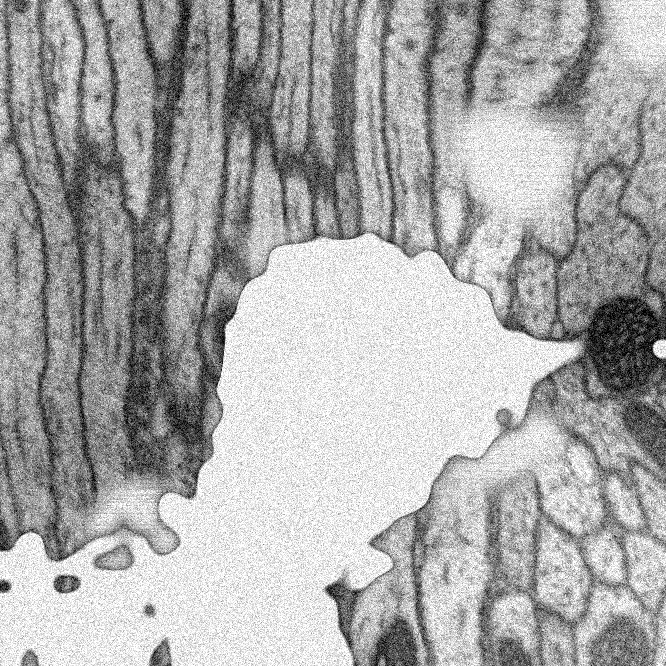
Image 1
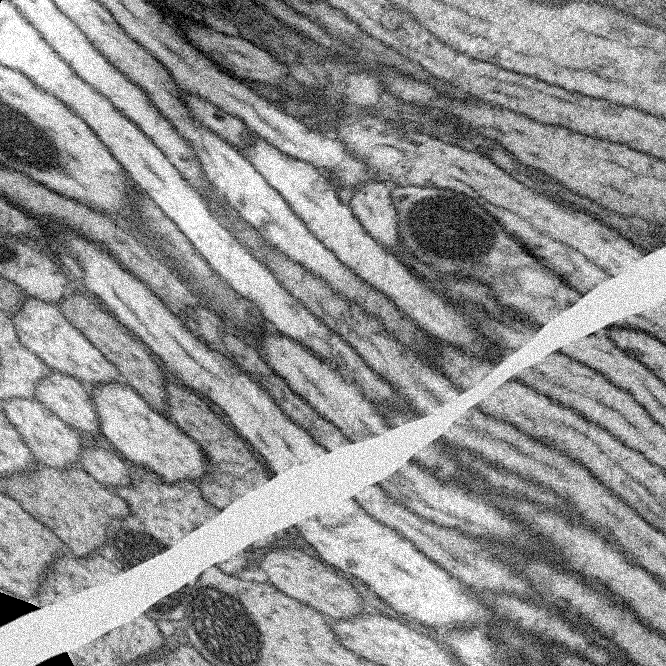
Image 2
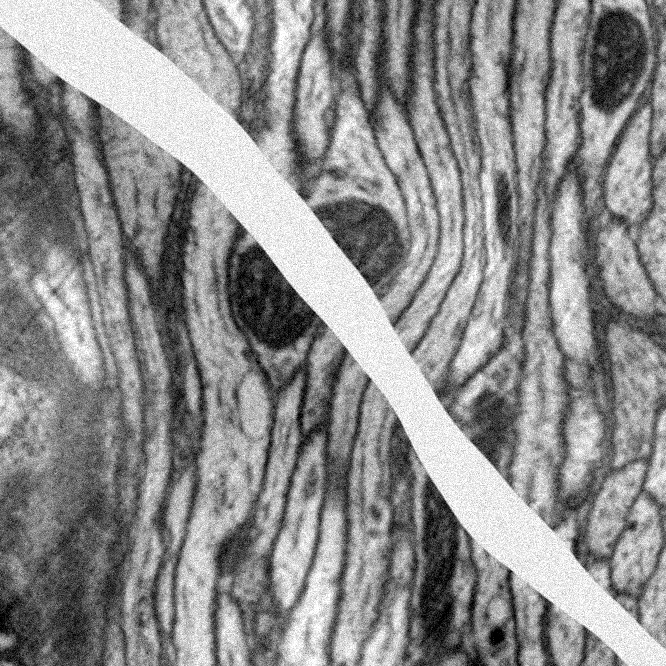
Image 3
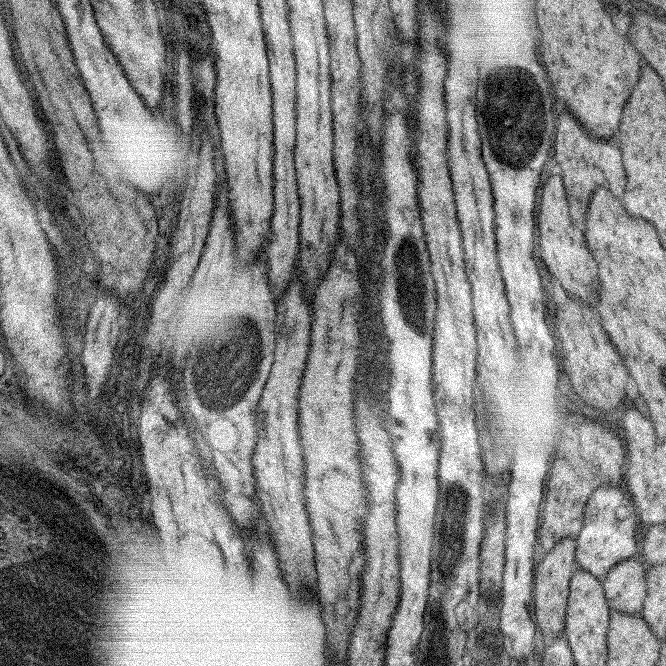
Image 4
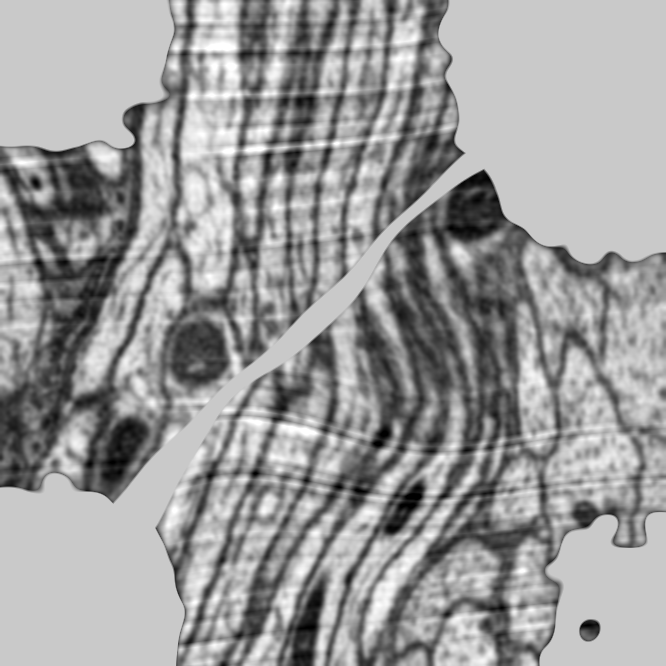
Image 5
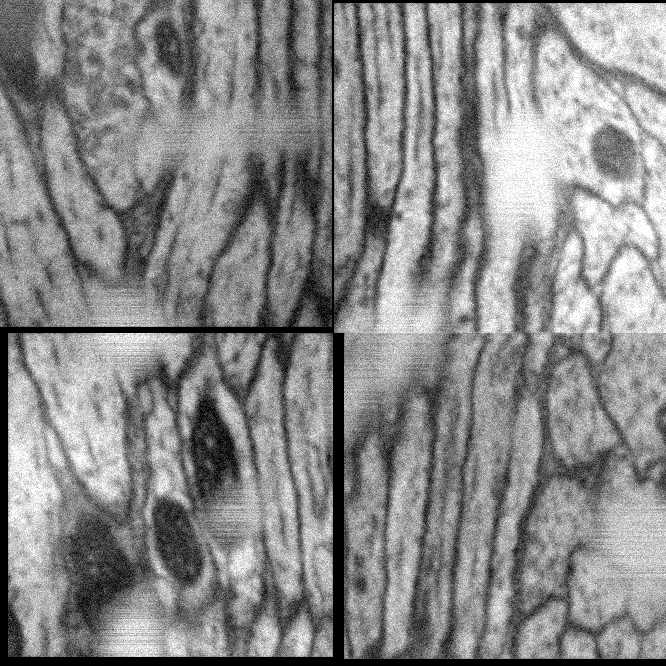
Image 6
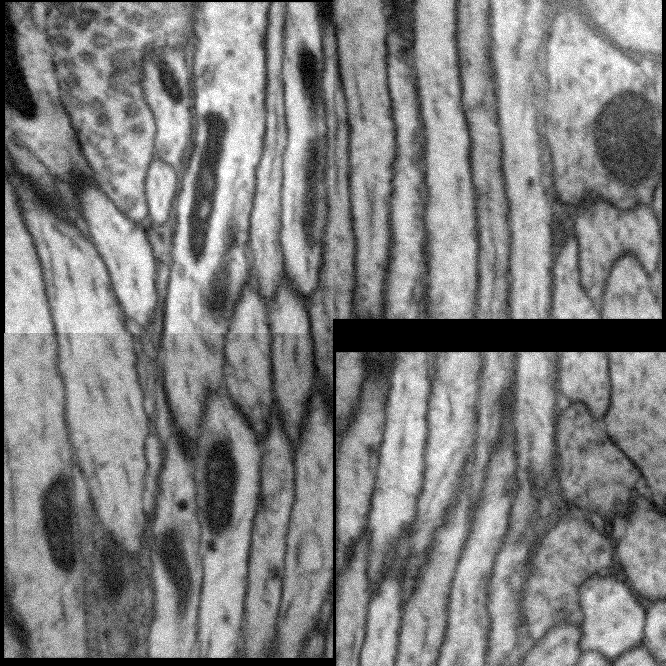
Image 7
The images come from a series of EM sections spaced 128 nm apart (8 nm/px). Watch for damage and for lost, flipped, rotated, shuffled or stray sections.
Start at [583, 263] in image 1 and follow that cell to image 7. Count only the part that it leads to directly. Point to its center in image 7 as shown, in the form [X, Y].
[657, 394]

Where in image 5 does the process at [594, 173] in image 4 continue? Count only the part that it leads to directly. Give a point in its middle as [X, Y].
[560, 300]

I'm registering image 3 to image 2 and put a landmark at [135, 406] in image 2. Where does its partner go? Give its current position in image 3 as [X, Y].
[659, 458]

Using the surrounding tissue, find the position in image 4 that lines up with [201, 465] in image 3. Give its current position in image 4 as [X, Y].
[174, 539]

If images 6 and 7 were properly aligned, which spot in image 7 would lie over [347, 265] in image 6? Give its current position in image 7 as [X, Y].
[336, 250]

